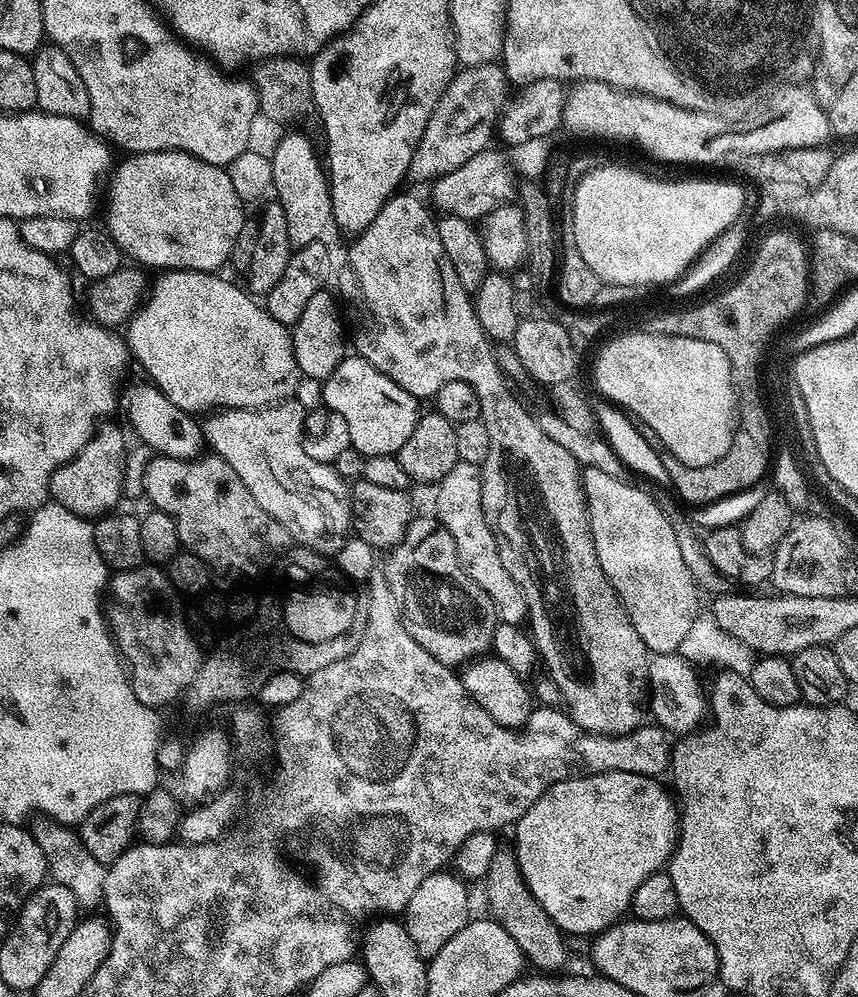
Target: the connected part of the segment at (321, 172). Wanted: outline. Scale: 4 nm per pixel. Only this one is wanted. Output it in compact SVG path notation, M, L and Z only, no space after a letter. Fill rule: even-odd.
M298 130L289 131L278 142L276 153L272 156L272 188L275 199L282 206L286 216L286 231L293 249L310 246L310 242L321 239L332 218L332 190L328 182L322 160L316 157L307 135Z

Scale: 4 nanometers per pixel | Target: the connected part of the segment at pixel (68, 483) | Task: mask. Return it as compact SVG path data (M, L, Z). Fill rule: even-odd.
M104 422L97 427L96 432L78 450L70 462L58 466L50 478L48 495L55 503L66 506L74 514L85 518L99 518L107 516L112 508L124 496L124 471L126 470L126 443L124 444L124 432L115 428L112 422Z

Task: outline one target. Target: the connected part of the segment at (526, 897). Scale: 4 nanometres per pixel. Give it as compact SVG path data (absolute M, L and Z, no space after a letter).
M497 847L494 858L490 861L490 870L486 870L482 881L484 887L484 896L488 899L488 908L491 919L497 920L502 926L502 930L506 930L506 934L510 934L510 938L514 938L514 942L518 942L518 950L522 950L525 961L529 965L532 964L533 969L539 970L544 974L556 974L561 971L560 968L567 958L568 952L564 949L565 933L561 932L560 927L550 918L550 914L546 914L546 910L542 910L542 902L538 902L538 898L534 898L534 894L530 894L530 886L526 886L526 882L520 873L520 867L516 861L516 853L511 847Z

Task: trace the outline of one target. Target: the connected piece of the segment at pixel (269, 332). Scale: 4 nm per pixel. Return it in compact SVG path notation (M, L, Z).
M168 270L157 275L156 282L151 285L146 299L137 309L134 317L126 324L126 343L131 355L138 363L144 367L144 372L149 381L155 384L156 388L174 406L193 414L212 414L217 410L229 410L231 408L267 408L270 404L279 404L281 400L291 400L296 395L296 387L302 377L298 362L295 360L295 347L292 344L292 335L289 325L278 322L268 313L267 307L263 303L255 304L253 297L249 295L243 287L231 284L228 280L223 280L223 275L211 272L189 272L187 270Z

